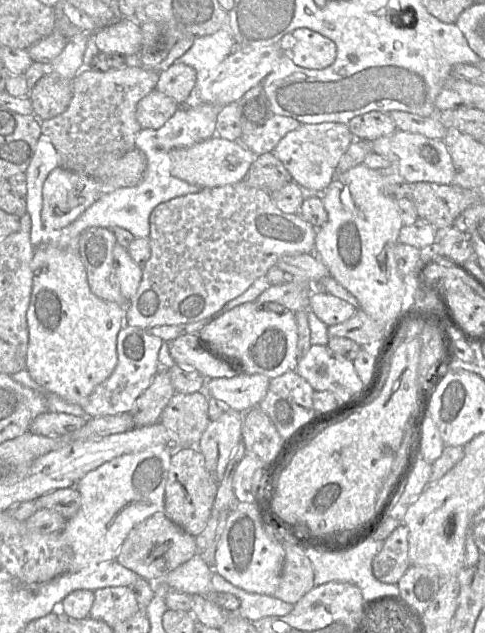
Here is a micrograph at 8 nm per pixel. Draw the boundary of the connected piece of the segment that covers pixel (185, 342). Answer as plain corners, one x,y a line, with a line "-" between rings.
188,334
168,342
170,354
175,363
201,373
206,379
233,377
241,373
233,369
227,361
220,360
202,350
200,336

